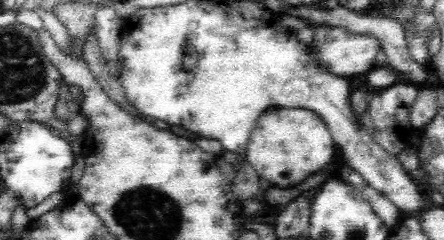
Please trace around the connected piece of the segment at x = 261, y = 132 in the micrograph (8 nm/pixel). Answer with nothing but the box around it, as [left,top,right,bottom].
[244,108,337,189]

